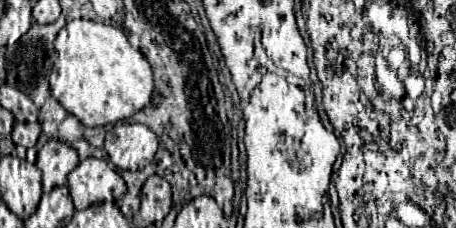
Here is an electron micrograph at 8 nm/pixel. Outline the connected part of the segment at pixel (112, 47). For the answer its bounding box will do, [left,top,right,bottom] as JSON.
[50,20,152,126]

